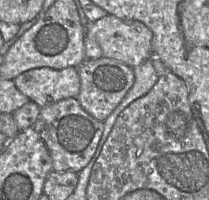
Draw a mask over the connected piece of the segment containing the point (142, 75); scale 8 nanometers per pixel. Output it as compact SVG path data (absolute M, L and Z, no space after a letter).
M147 59L142 64L133 68L134 83L131 88L114 108L111 114L103 121L103 132L97 145L96 151L92 157L97 159L103 144L105 143L111 128L118 117L118 115L134 100L148 93L154 84L157 82L159 76L153 66L151 59Z

